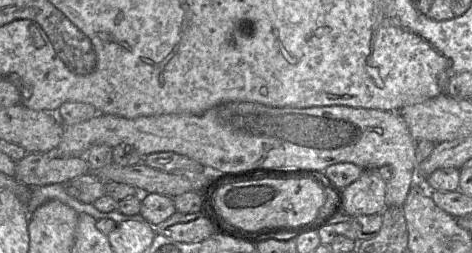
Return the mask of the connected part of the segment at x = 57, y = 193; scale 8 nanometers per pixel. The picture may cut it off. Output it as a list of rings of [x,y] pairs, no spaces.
[[[50,184],[43,186],[29,186],[30,187],[30,199],[25,204],[26,212],[29,214],[33,213],[42,204],[51,201],[58,200],[70,207],[72,207],[78,214],[87,213],[92,216],[95,220],[102,218],[109,218],[114,220],[116,223],[135,220],[139,222],[147,222],[141,215],[124,215],[118,210],[111,212],[101,212],[94,207],[93,204],[83,203],[76,198],[68,195],[63,188],[62,184]]]

